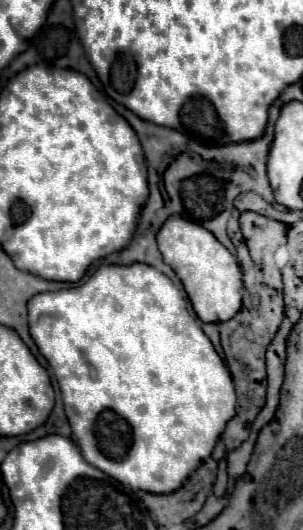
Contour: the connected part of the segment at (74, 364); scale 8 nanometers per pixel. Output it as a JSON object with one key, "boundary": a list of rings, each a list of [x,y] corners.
{"boundary":[[[145,263],[99,265],[95,273],[83,285],[77,285],[71,289],[49,291],[49,293],[37,293],[35,297],[29,299],[27,309],[29,309],[29,333],[31,337],[35,333],[35,345],[39,353],[47,359],[47,363],[51,365],[57,377],[63,405],[65,405],[65,415],[71,425],[73,439],[77,441],[81,449],[83,459],[89,465],[103,469],[103,473],[107,473],[109,477],[115,477],[119,483],[133,487],[133,489],[141,489],[149,493],[173,493],[175,489],[179,489],[181,483],[189,477],[189,473],[193,473],[201,465],[201,461],[205,461],[211,455],[227,421],[235,415],[235,389],[225,369],[225,363],[213,349],[209,337],[201,331],[195,319],[191,319],[185,299],[181,291],[173,285],[173,281],[159,269],[145,265]]]}

